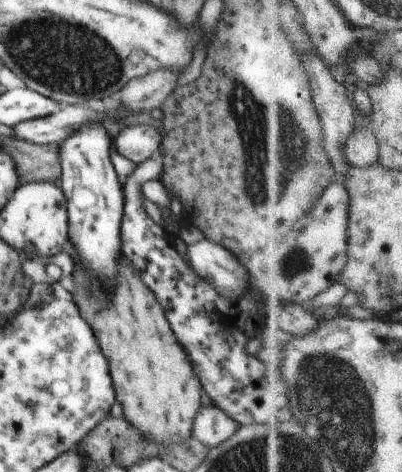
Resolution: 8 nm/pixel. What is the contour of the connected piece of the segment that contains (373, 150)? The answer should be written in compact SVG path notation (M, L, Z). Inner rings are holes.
M360 123L355 129L351 139L347 141L347 160L351 166L373 167L381 160L381 145L379 135L372 129L370 124Z

